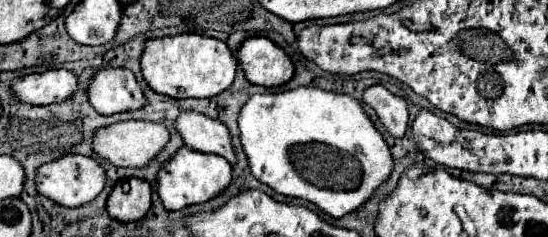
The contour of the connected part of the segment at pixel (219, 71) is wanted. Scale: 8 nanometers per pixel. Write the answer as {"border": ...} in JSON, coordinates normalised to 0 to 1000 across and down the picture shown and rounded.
{"border":[[[328,143],[270,169],[255,270],[266,346],[288,397],[310,414],[387,414],[423,363],[434,245],[405,169],[365,143]]]}

